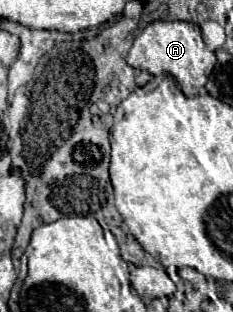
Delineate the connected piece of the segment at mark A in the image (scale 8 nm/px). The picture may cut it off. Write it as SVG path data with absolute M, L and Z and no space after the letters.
M155 20L151 22L133 42L129 54L127 54L127 64L139 70L145 70L153 76L159 74L171 74L175 76L175 80L179 82L179 88L183 90L183 94L187 98L199 93L207 78L213 72L215 66L215 54L205 46L203 36L201 36L201 28L193 22L185 22L185 20L173 20L173 22L165 22L165 20Z

